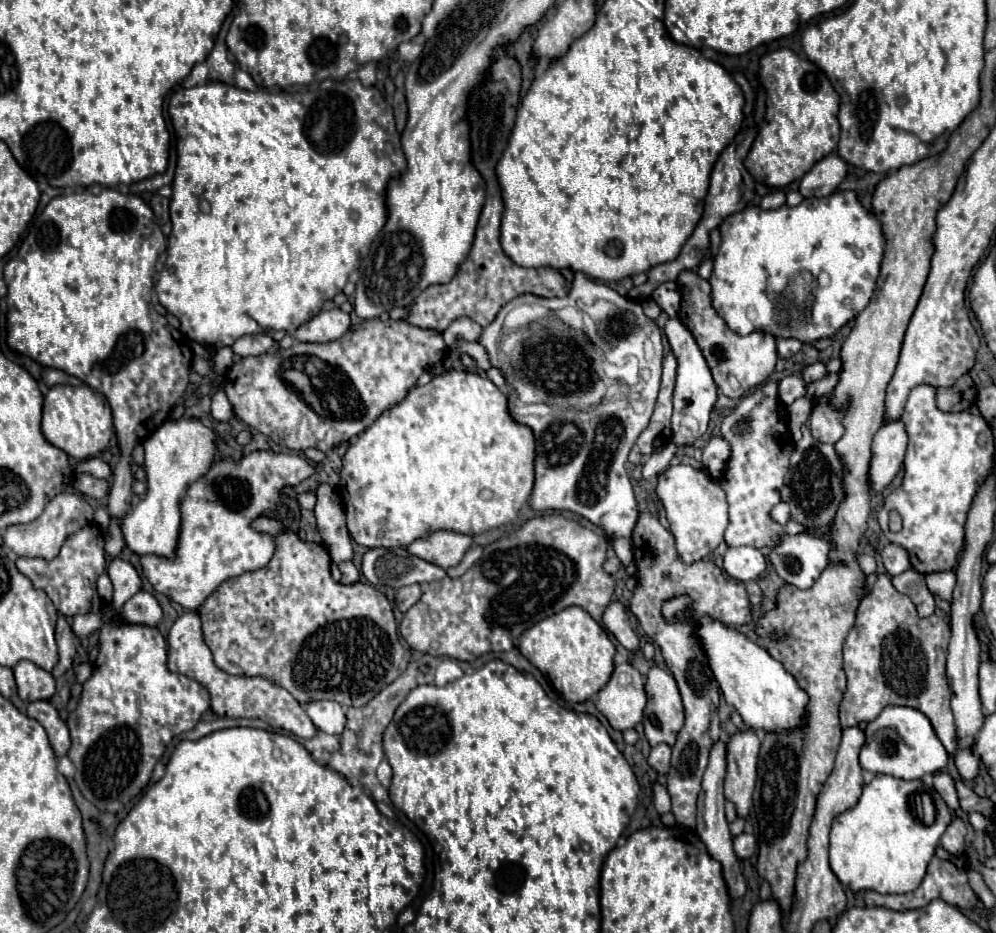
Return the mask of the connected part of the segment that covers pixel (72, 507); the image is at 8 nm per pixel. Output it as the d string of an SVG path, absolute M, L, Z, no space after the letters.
M59 493L57 497L53 497L53 501L47 503L39 519L25 525L7 527L3 535L3 543L9 549L13 549L19 557L41 557L51 561L53 557L57 557L63 541L91 521L93 521L93 509L83 497L79 497L77 493Z

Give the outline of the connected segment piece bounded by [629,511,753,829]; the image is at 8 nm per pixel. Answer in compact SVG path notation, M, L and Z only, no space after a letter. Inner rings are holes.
M649 511L639 513L639 521L633 529L631 541L633 541L633 553L637 565L637 587L629 599L629 609L639 619L643 631L661 647L667 669L677 681L677 687L683 697L683 707L685 707L685 725L679 731L677 743L673 747L671 769L667 775L667 791L673 803L671 811L677 819L677 825L695 829L695 803L701 791L701 777L707 767L707 757L711 747L709 743L705 743L703 733L709 729L711 723L711 705L713 705L711 693L719 691L719 685L709 667L703 643L693 631L701 617L711 617L727 627L749 623L753 619L749 595L743 583L727 581L721 569L715 567L711 561L697 561L693 565L683 565L675 551L673 535ZM679 595L689 595L691 615L689 619L669 623L665 621L661 607L665 601Z

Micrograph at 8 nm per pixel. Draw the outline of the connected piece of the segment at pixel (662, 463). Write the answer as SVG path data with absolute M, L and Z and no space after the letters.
M669 443L665 447L659 447L657 451L653 451L651 459L643 465L643 477L645 479L655 479L663 469L669 467L669 461L673 459L673 455L677 453L677 445Z

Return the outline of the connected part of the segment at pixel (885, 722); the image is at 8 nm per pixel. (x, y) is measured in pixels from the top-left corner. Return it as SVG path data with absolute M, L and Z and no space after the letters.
M885 707L881 715L865 727L865 745L859 763L871 773L885 773L897 779L921 779L927 773L943 771L949 763L949 755L937 739L931 721L921 711L911 707Z

